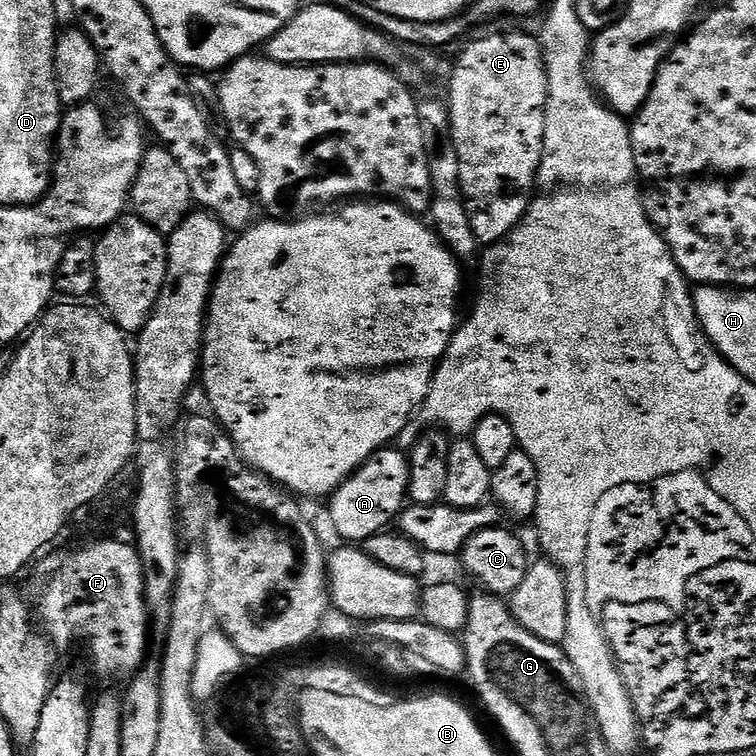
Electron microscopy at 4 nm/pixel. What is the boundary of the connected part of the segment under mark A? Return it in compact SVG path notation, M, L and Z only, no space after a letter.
M395 448L380 449L354 472L348 479L344 480L337 488L331 498L330 503L330 520L337 534L346 539L350 544L362 544L367 539L385 531L391 521L392 523L399 517L403 511L408 498L409 478L411 476L411 463L409 457L404 455Z

